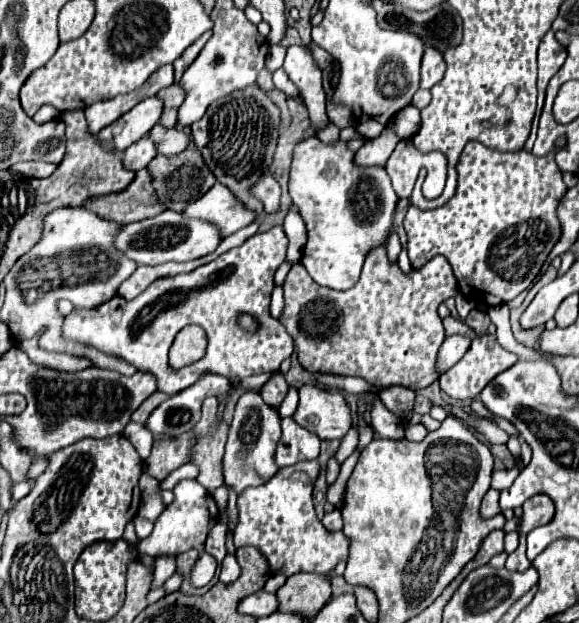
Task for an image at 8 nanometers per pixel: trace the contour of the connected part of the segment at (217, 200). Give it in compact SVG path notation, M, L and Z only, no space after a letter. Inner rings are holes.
M215 183L201 199L189 203L185 215L217 225L217 229L221 229L221 237L239 231L255 219L253 213L245 209L221 183Z

